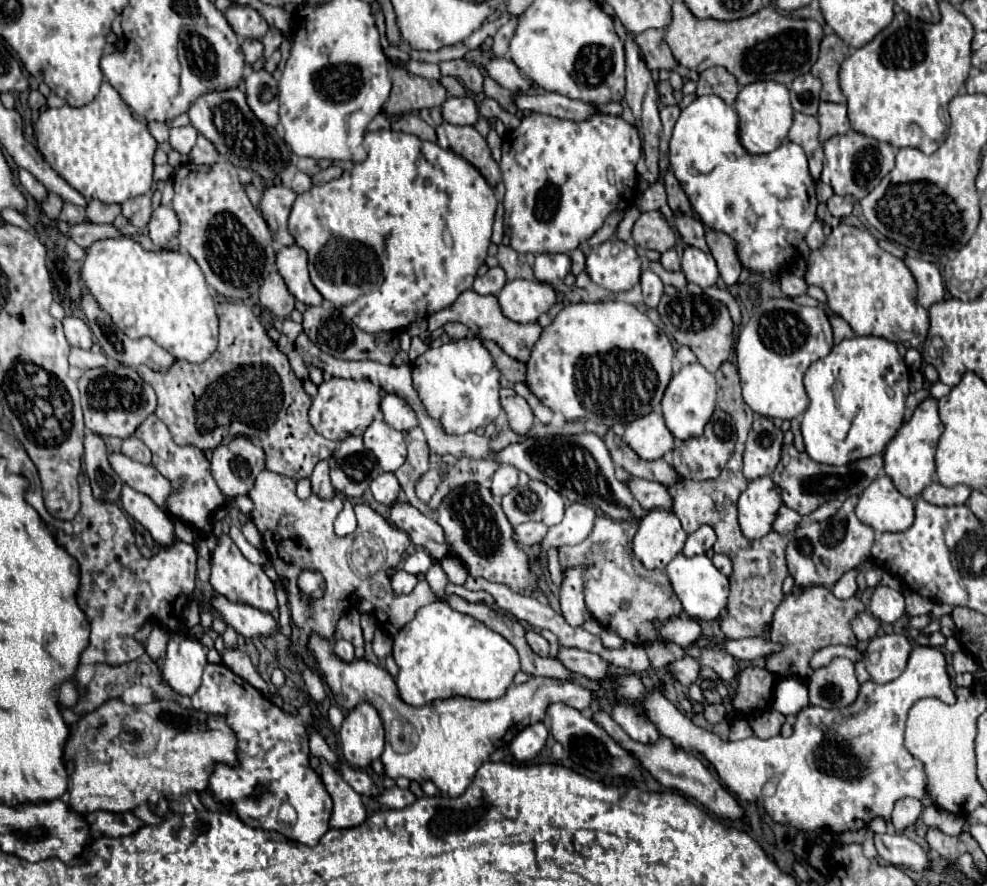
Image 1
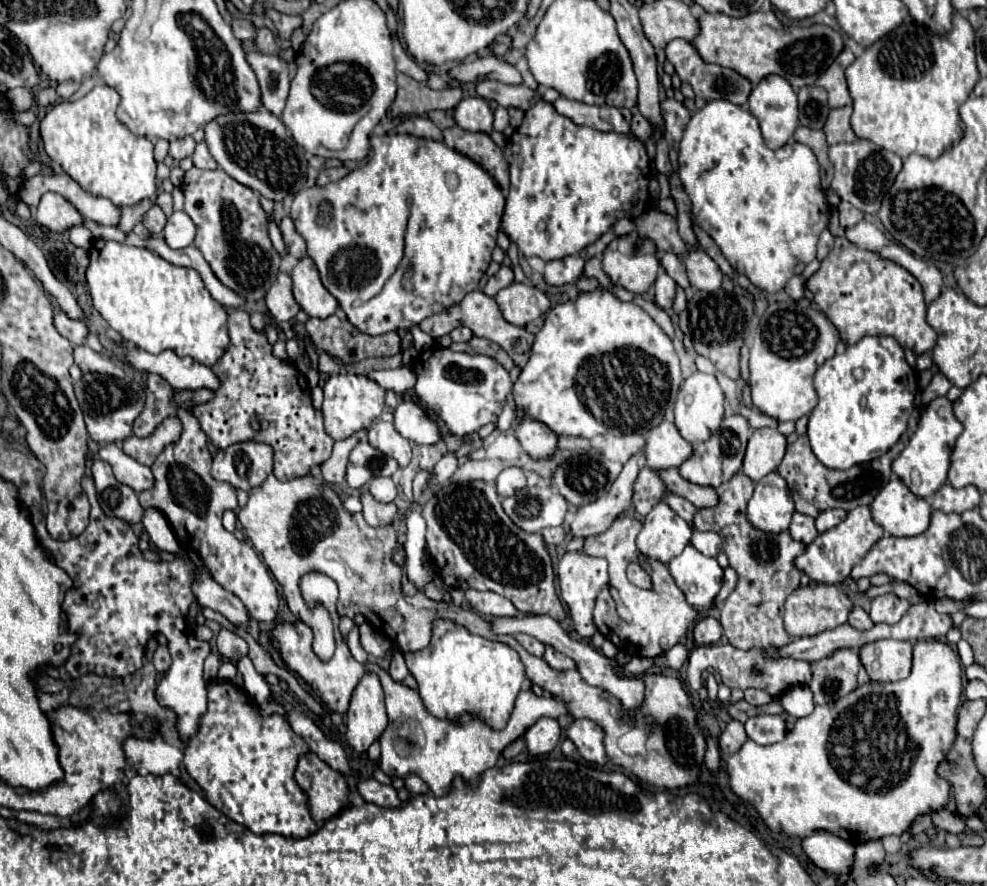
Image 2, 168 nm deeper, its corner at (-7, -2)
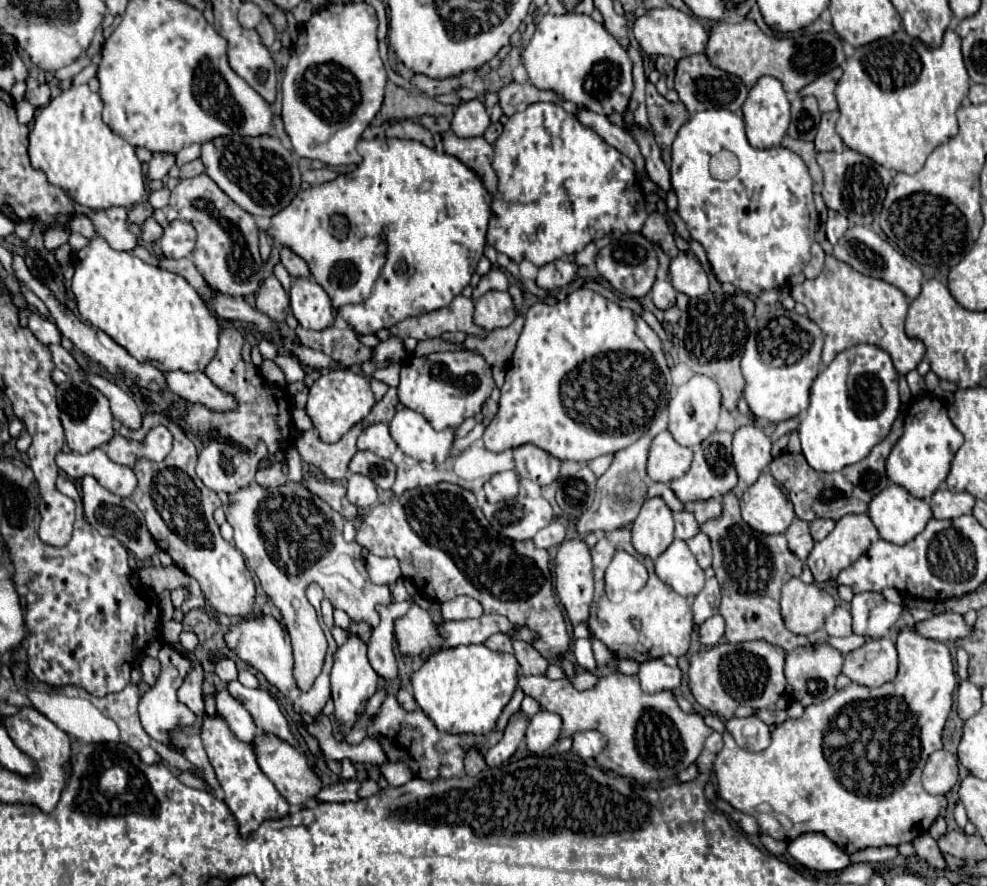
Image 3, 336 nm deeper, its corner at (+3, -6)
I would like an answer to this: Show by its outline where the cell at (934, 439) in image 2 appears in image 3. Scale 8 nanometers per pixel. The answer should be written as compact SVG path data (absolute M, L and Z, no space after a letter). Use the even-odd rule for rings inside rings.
M926 395L910 407L904 419L904 433L898 439L898 443L892 447L890 457L886 461L888 479L908 489L908 493L912 493L914 497L930 499L948 477L954 453L962 443L964 437L948 419L948 409L944 401L934 395Z

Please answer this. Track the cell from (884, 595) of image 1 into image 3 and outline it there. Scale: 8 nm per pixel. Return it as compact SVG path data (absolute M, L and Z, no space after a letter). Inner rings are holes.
M860 593L850 601L852 631L870 639L886 637L890 627L900 619L902 607L886 601L878 593Z

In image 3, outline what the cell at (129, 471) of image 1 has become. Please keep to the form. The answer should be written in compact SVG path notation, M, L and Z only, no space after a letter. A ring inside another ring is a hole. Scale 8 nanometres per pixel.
M92 449L86 455L62 451L56 455L56 465L70 479L92 475L104 489L120 497L130 497L130 493L136 489L136 475L132 469L110 461L104 449Z

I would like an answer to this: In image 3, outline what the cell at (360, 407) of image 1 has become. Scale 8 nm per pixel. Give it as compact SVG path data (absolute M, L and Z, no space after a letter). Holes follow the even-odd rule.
M332 369L328 373L322 373L314 385L308 391L306 401L306 415L310 417L314 429L318 429L318 435L324 443L336 443L352 425L362 421L374 407L374 393L370 389L370 381L352 371L352 369Z

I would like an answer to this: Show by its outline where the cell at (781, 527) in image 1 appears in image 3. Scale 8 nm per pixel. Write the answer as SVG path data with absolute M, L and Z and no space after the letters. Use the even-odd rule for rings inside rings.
M794 519L792 525L786 531L786 539L788 539L788 547L790 551L800 559L806 561L806 557L810 555L812 547L814 547L814 539L810 535L808 523L802 519Z

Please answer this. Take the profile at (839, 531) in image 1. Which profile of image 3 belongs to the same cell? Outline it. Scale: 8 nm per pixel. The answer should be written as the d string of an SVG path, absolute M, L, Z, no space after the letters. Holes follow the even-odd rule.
M866 513L842 517L842 519L836 523L834 531L832 531L824 541L818 541L818 543L814 545L814 549L812 549L812 553L810 553L808 559L806 559L810 571L814 573L816 583L822 585L822 583L826 583L826 581L836 579L836 577L840 575L840 571L846 569L846 567L850 567L860 555L864 555L876 539L880 539L878 529L874 527L872 519L870 519Z

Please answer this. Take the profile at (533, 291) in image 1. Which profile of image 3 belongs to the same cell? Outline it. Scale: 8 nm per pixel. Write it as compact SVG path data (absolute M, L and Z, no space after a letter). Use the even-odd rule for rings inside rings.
M488 291L474 301L474 323L486 331L508 327L514 319L516 311L512 305L512 297L502 295L502 291Z

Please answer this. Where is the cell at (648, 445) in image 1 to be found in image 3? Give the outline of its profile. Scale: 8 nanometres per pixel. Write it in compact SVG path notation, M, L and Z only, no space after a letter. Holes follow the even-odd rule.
M664 431L654 437L648 457L648 477L658 483L670 483L690 469L692 451L674 441L674 437Z

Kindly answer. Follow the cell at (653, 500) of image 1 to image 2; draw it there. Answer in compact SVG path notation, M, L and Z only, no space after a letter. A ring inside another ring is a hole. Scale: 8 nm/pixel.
M664 493L662 501L664 501L674 513L678 513L684 521L688 521L688 523L692 525L692 517L694 517L694 513L696 513L696 507L694 507L688 499L684 499L684 497L680 497L680 495L674 495L674 493Z

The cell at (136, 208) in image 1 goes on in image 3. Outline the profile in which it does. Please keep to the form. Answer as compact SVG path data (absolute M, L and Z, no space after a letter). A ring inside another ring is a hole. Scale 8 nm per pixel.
M150 217L150 219L142 225L142 241L146 241L146 243L158 241L158 239L162 237L162 233L164 233L164 229L156 223L154 217Z

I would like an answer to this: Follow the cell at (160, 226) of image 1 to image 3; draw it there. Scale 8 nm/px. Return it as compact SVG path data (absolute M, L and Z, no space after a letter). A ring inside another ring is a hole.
M172 221L160 239L160 247L166 259L182 259L194 251L196 229L186 221Z

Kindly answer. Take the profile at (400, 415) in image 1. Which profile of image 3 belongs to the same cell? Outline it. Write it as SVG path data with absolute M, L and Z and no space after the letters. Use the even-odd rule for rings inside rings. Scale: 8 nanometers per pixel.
M402 409L390 421L390 433L408 457L426 463L444 463L450 457L456 429L444 429L438 433L420 413Z

